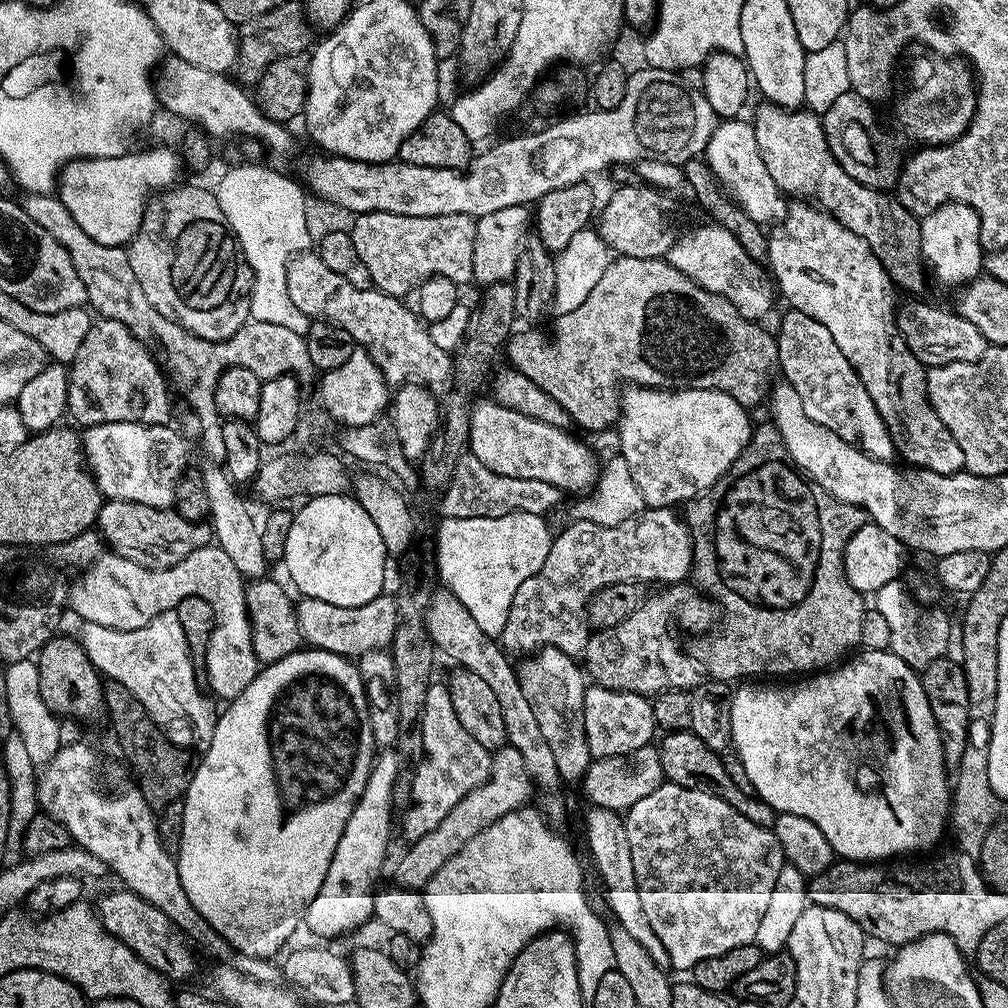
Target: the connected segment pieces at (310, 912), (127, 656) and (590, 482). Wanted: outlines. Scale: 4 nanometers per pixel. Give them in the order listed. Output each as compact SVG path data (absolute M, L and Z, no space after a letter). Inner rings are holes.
M392 750L381 751L372 761L366 790L362 790L360 800L346 822L346 830L342 830L342 838L338 838L338 850L334 850L334 858L330 862L330 870L326 870L320 895L307 910L306 928L308 924L309 930L316 936L340 936L373 919L372 883L388 852L388 839L392 836L392 808L394 809L392 790L402 776L400 760L394 753Z
M175 610L158 614L146 626L125 632L97 624L84 624L82 630L84 649L97 672L109 680L122 682L150 710L155 709L157 700L162 707L177 712L186 723L192 724L201 741L212 739L218 708L204 697L205 693L195 682L190 650Z
M479 404L472 408L472 429L468 435L470 452L495 474L548 482L564 494L587 493L596 483L596 456L582 441L575 440L571 431L530 418L505 404Z

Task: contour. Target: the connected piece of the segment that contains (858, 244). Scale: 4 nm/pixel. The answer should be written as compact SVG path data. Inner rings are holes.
M812 202L789 203L784 219L769 232L772 233L768 236L766 264L779 295L781 292L792 303L789 305L795 311L810 314L810 318L822 322L822 326L830 330L830 338L834 338L838 350L846 354L850 366L854 366L854 370L860 375L862 386L866 386L866 394L870 394L882 422L888 428L897 453L901 457L904 455L909 460L909 465L938 474L965 471L962 446L954 442L954 434L950 434L950 430L942 426L942 418L938 418L928 401L925 365L920 357L906 346L896 325L897 289L882 262L878 262L878 258L873 254L870 245L858 238L858 234L846 230L842 222L838 222Z

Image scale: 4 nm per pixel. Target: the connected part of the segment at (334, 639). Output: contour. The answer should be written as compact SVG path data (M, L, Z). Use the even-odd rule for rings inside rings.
M384 592L365 605L356 607L335 606L303 597L297 601L295 610L300 639L305 645L349 658L359 658L375 648L387 649L400 620L395 597Z

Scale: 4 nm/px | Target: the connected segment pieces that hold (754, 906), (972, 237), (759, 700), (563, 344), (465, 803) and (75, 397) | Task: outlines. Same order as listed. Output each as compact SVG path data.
M667 782L661 784L658 790L654 790L654 794L646 794L646 798L642 798L642 802L634 802L634 806L627 809L624 825L630 846L630 858L634 861L634 878L638 882L638 895L642 897L642 911L646 913L646 919L654 929L654 934L658 934L658 942L662 942L662 946L666 946L668 963L673 969L676 967L691 970L695 964L706 958L726 954L726 950L734 950L738 946L746 946L755 941L758 924L762 919L762 914L766 913L766 906L769 905L774 884L778 879L778 872L786 863L784 851L780 843L776 841L776 833L772 828L763 828L750 822L750 818L738 814L738 810L734 810L722 798L718 798L714 794L702 790L690 790Z
M944 204L920 220L920 254L923 263L930 269L930 276L940 284L952 288L955 284L967 285L981 275L986 264L985 249L980 247L980 216L968 204Z
M864 650L861 651L861 653L861 656L853 655L851 657L851 660L853 659L852 664L846 665L845 668L836 666L831 670L821 670L815 674L809 675L807 678L801 679L804 681L802 681L789 696L786 689L767 688L764 682L745 683L743 686L737 687L740 689L738 689L733 696L730 696L728 709L730 710L730 722L732 723L732 743L734 745L734 751L740 758L742 776L745 776L745 778L752 783L750 788L755 795L766 801L777 813L785 812L786 814L798 814L802 818L810 818L810 822L814 822L814 826L818 826L818 830L822 830L822 834L826 834L826 842L830 842L832 851L837 857L853 862L884 862L880 860L886 859L887 856L900 856L903 852L916 852L919 848L928 848L943 834L943 832L945 835L946 825L950 820L950 776L946 771L946 765L944 763L944 746L940 743L940 731L936 729L934 714L930 710L930 702L926 698L924 681L918 675L917 669L911 668L902 658L896 656L895 653L889 650Z
M622 256L613 259L598 286L590 290L586 302L555 318L552 340L547 340L540 332L513 331L506 345L507 363L561 404L573 425L588 432L604 432L619 421L622 385L665 390L718 390L730 394L745 408L755 409L755 404L763 400L765 403L773 379L772 368L774 372L778 364L776 338L771 331L763 332L757 321L738 314L729 300L698 286L664 258L647 260Z
M511 746L495 749L492 752L492 769L488 781L470 790L470 794L466 794L466 798L462 798L462 802L458 802L458 806L454 806L446 818L442 818L442 822L432 824L430 834L407 845L404 857L396 864L395 883L405 890L427 889L434 874L438 874L438 870L442 870L442 866L446 866L446 862L450 862L450 858L454 858L458 850L470 842L470 838L482 834L482 830L498 822L498 818L525 807L531 801L528 799L532 792L534 793L534 785L522 762L522 754L518 754L518 750Z
M107 318L97 319L92 329L86 334L81 348L78 349L78 354L72 359L68 368L67 415L73 416L77 420L75 423L80 426L105 424L106 422L168 424L172 416L172 400L168 397L170 384L157 357L155 360L148 353L148 347L145 341L139 340L122 322Z

